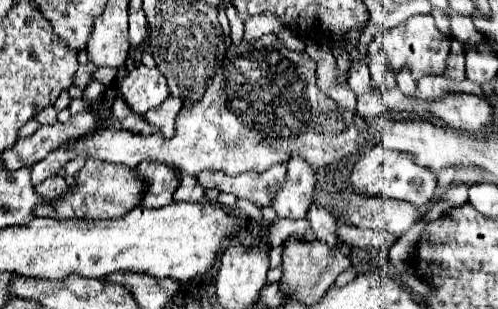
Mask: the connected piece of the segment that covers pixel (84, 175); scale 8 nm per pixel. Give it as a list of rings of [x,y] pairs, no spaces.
[[[88,159],[76,177],[76,187],[70,187],[54,203],[36,207],[36,217],[98,219],[98,221],[118,219],[142,203],[144,191],[146,191],[146,183],[142,177],[138,177],[138,173],[134,169],[128,169],[124,165],[112,165],[112,163]]]

